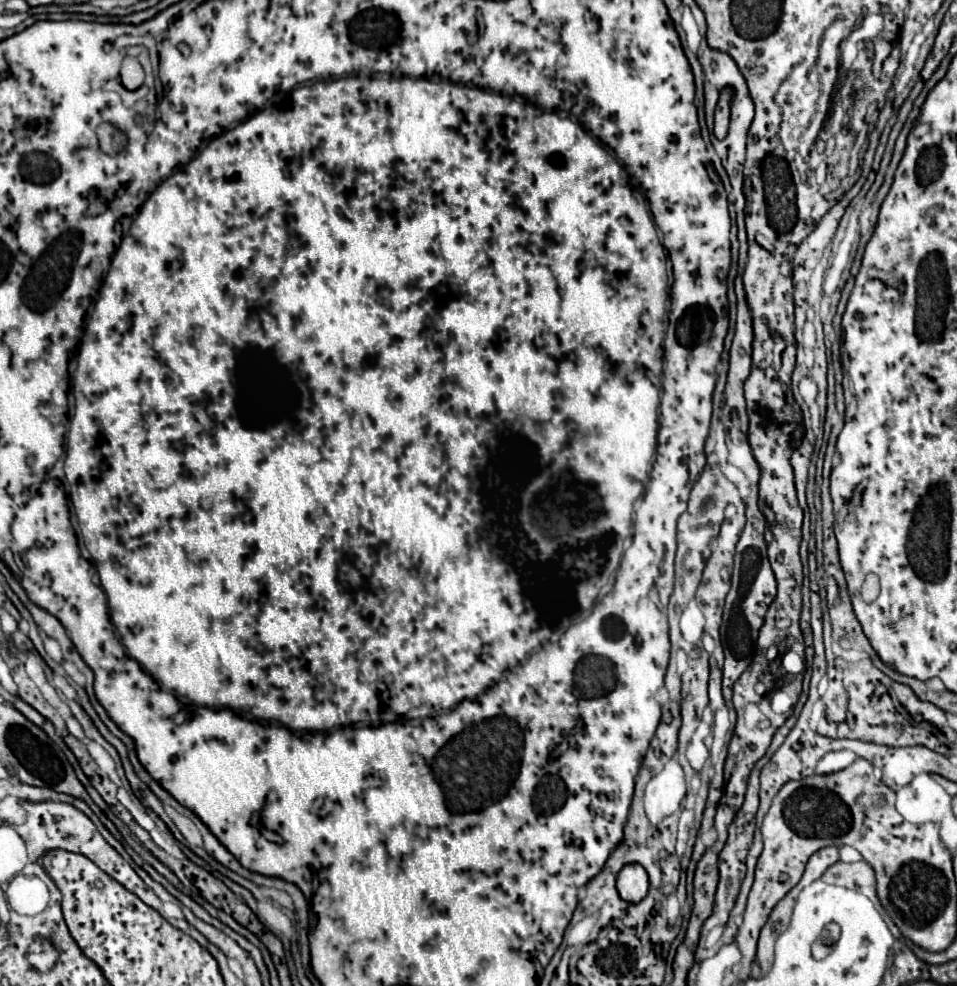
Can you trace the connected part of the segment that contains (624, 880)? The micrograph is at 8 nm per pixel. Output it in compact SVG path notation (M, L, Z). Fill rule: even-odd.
M634 863L634 865L626 865L616 881L616 889L620 893L620 897L628 903L640 903L648 889L650 889L650 881L648 881L648 873L644 871L642 865Z

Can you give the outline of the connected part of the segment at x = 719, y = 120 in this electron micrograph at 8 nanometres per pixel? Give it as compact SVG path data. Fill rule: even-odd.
M728 89L722 91L720 99L718 99L718 107L714 113L714 128L713 133L718 139L723 139L726 136L730 125L730 99L728 99Z

